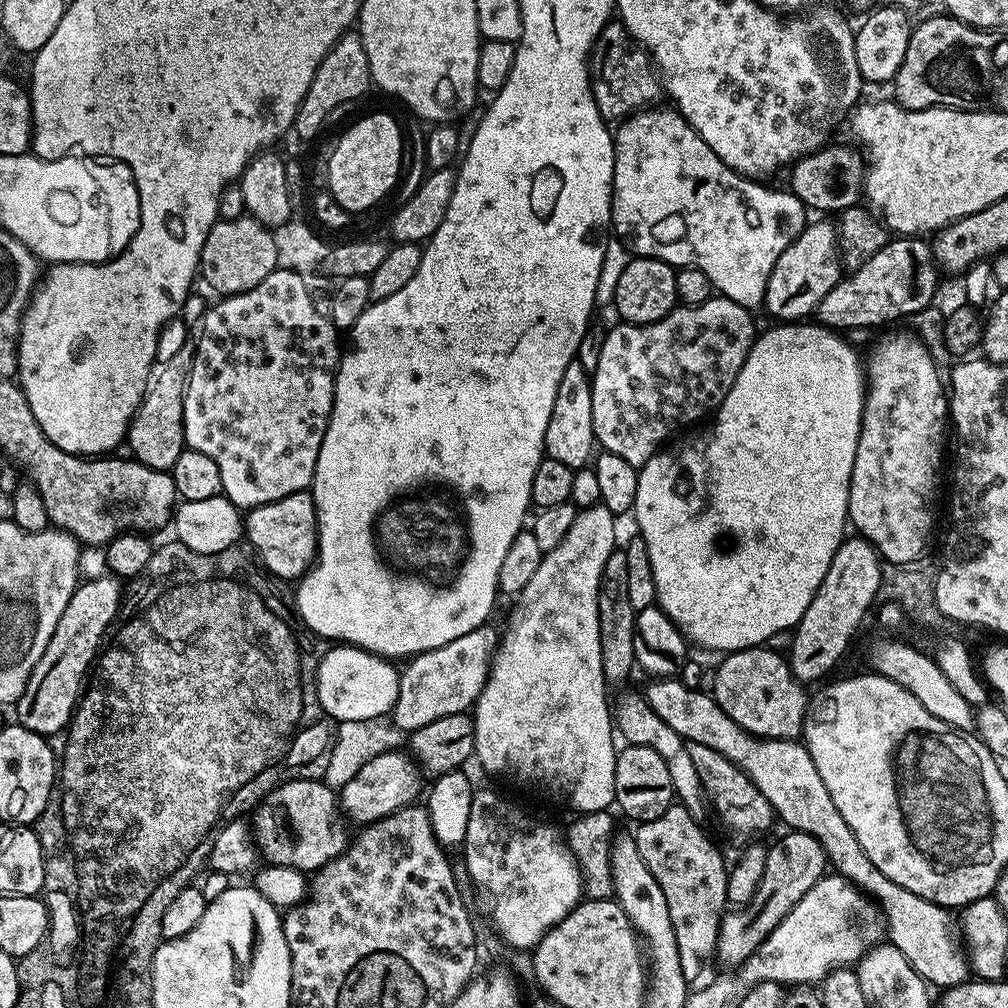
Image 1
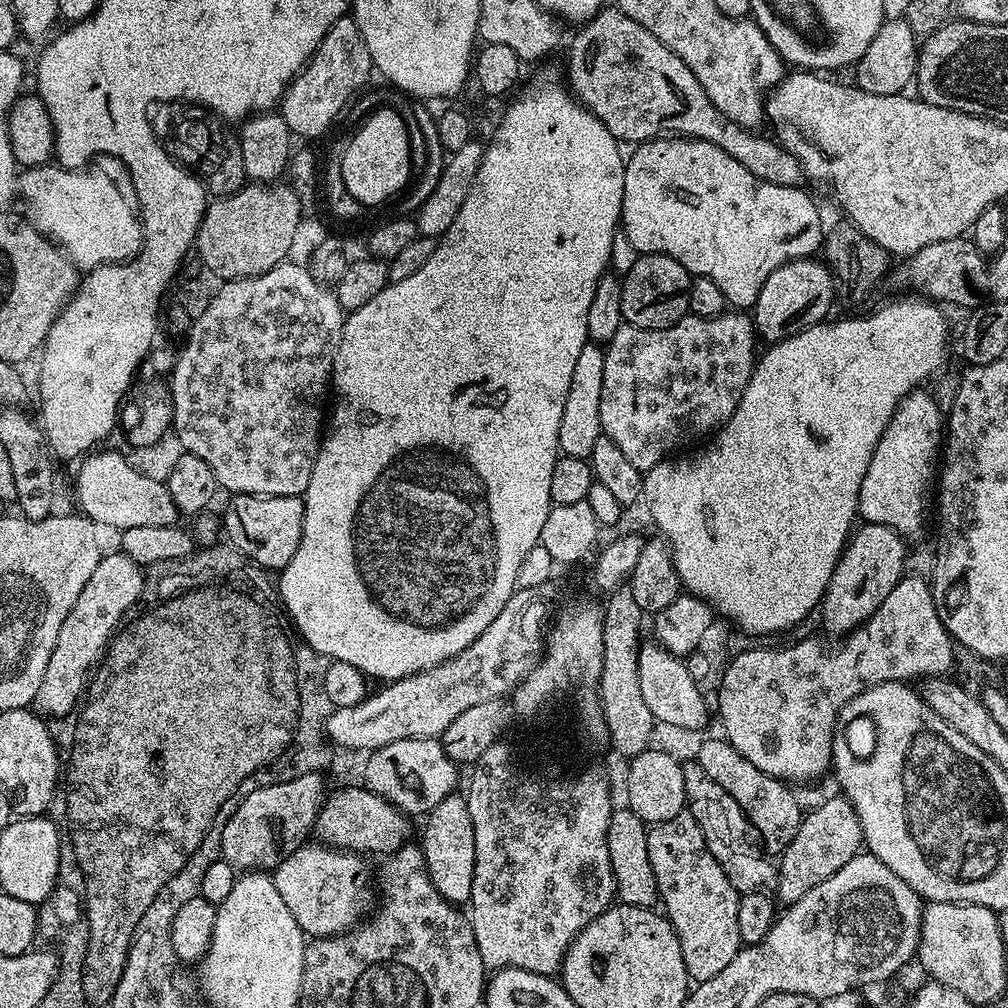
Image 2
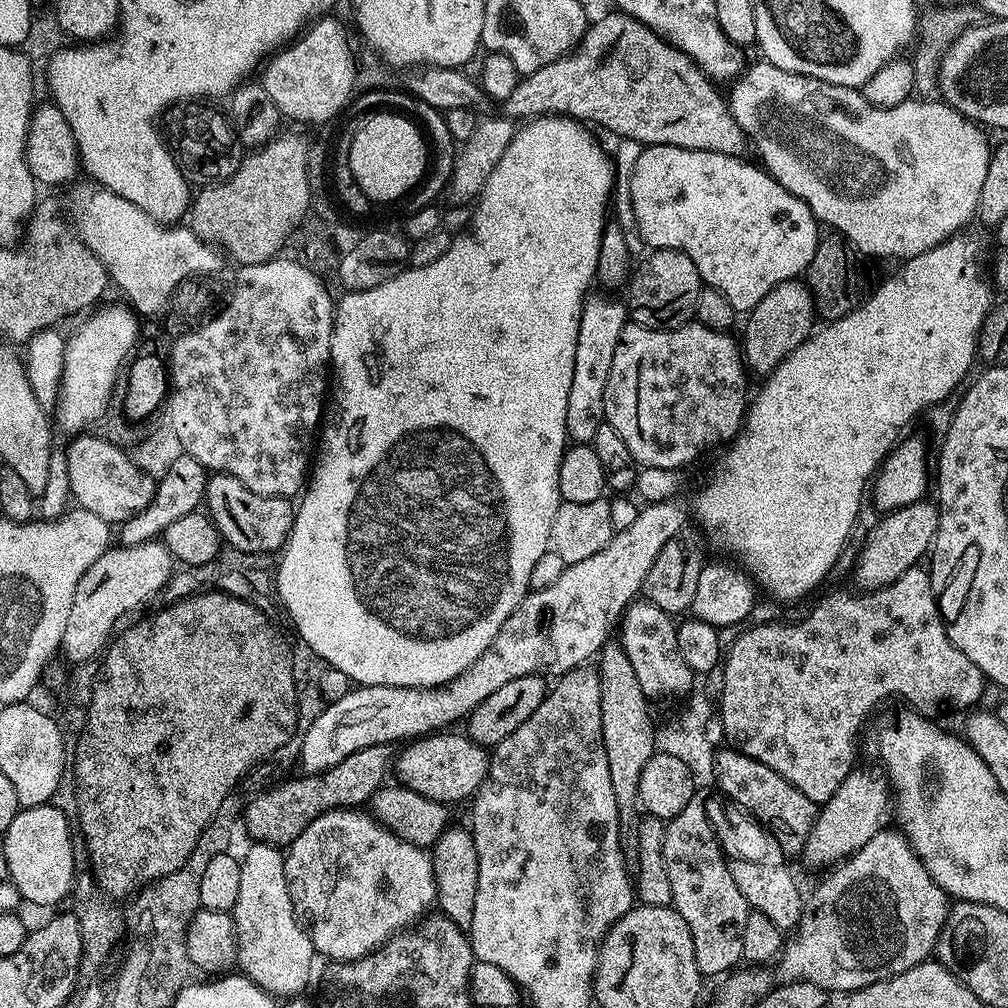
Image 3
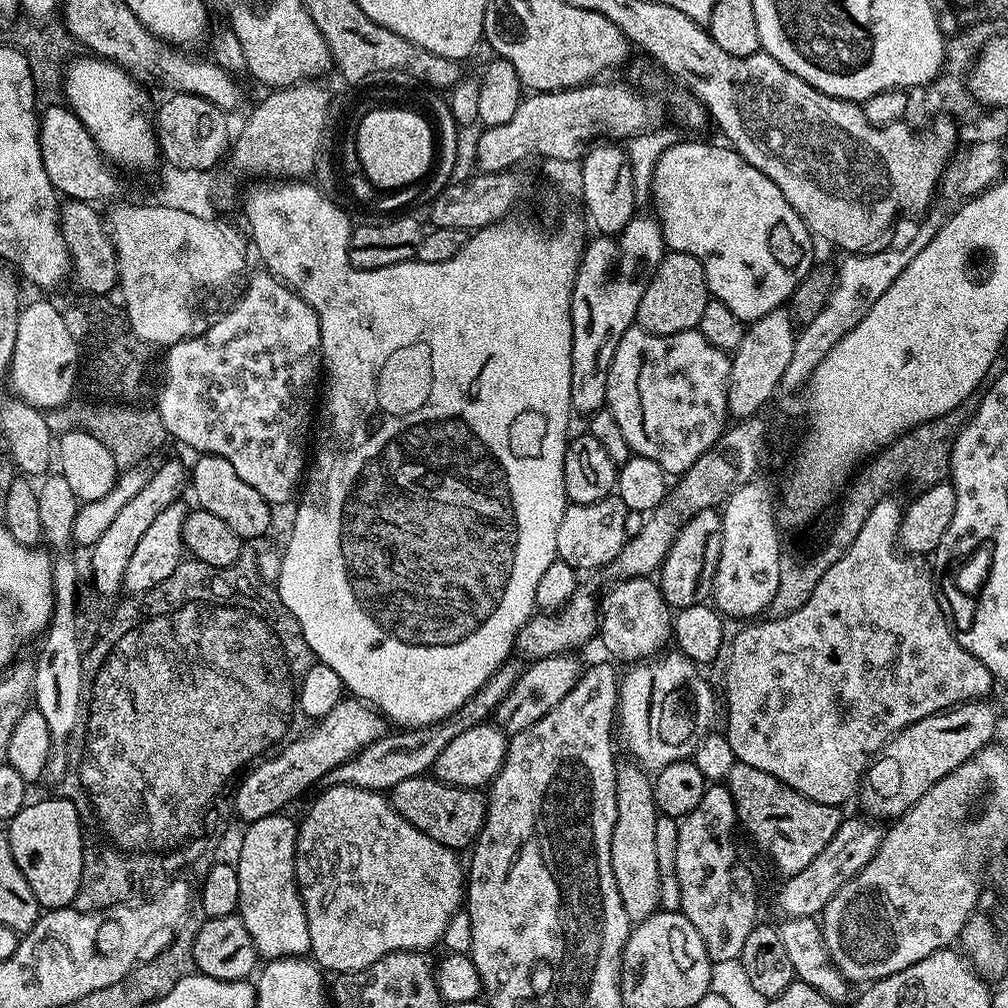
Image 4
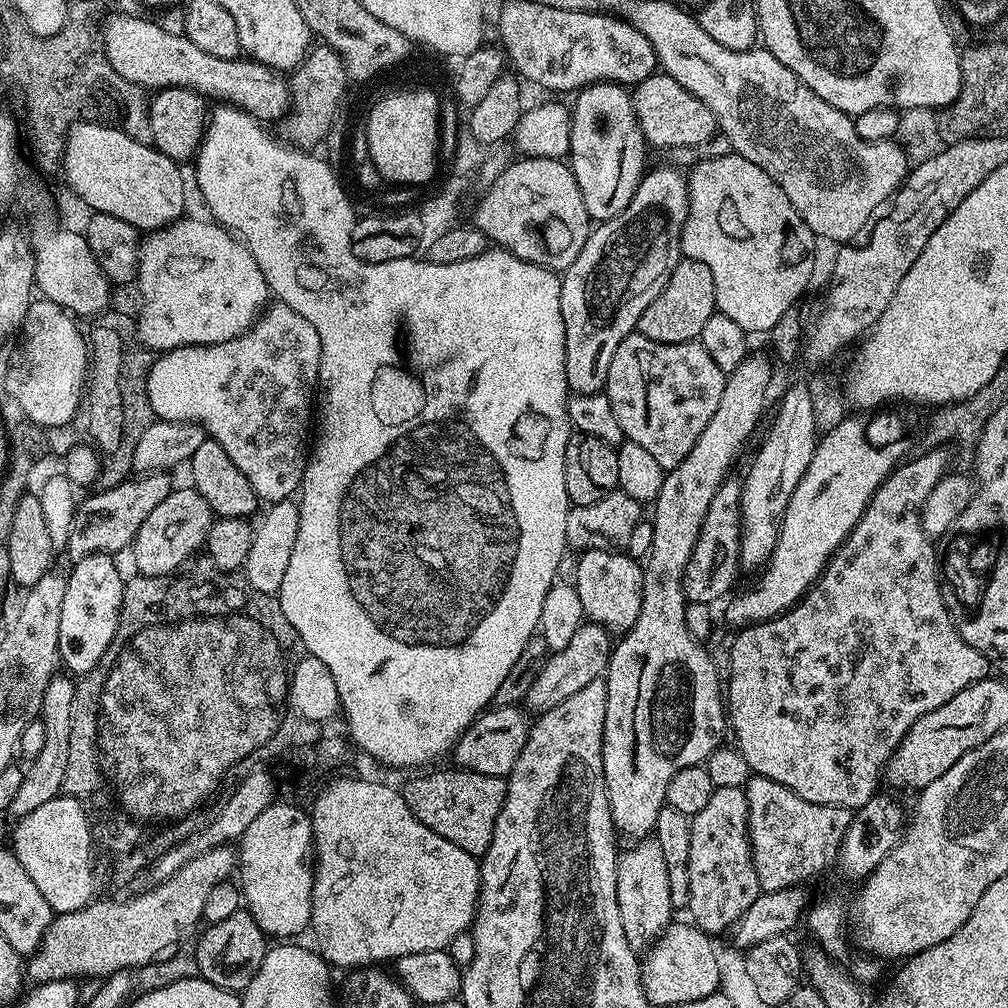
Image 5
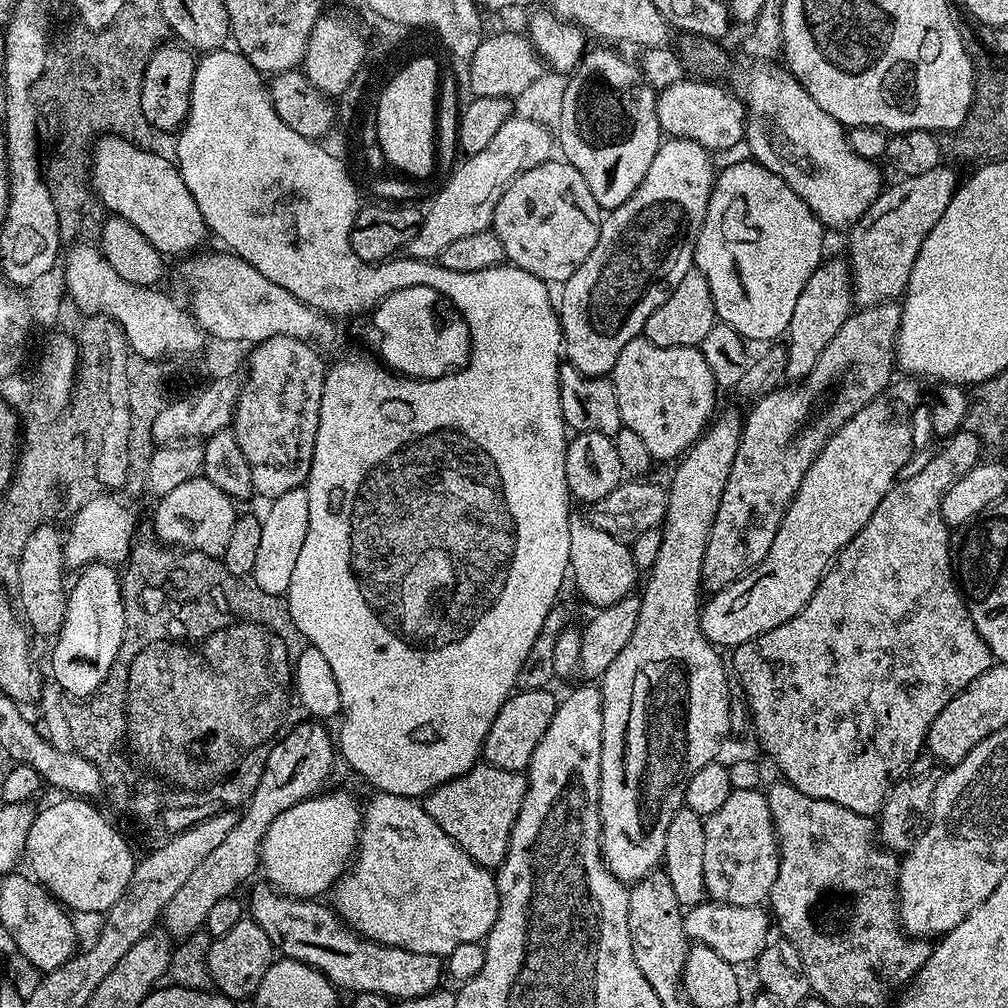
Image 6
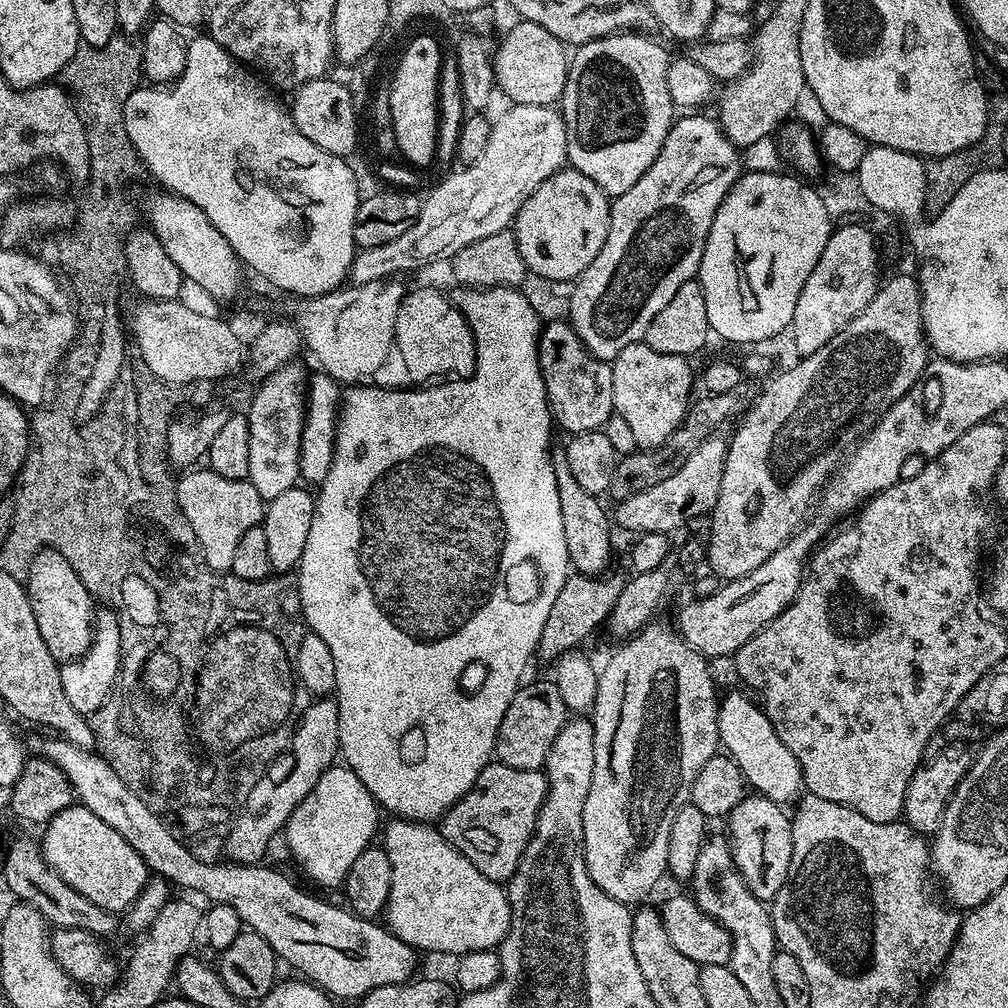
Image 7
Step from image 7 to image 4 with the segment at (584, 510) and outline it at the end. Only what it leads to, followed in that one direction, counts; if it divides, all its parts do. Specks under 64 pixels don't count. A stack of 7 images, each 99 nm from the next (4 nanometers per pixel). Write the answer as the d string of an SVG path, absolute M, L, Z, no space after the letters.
M630 576L615 581L617 584L598 600L598 640L604 643L604 648L617 661L639 662L647 660L659 653L665 647L664 643L673 635L673 613L665 604L660 585L655 579L646 576Z

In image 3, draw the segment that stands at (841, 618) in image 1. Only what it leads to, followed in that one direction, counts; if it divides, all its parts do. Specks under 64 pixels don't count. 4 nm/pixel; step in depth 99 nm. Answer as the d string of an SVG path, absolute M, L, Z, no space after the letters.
M925 498L879 517L881 520L869 530L868 537L860 548L856 580L861 589L885 588L902 574L906 574L906 570L917 567L921 558L929 555L940 532L940 509L930 501L931 499Z

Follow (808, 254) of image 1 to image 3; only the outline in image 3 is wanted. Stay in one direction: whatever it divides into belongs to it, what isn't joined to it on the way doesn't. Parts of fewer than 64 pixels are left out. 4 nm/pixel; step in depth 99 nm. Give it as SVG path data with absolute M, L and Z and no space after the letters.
M803 279L787 280L774 286L774 290L770 290L770 294L766 294L766 298L762 298L762 302L758 302L758 306L747 313L746 320L748 325L742 335L745 369L752 374L757 372L760 378L766 378L812 335L812 323L818 320L816 297Z

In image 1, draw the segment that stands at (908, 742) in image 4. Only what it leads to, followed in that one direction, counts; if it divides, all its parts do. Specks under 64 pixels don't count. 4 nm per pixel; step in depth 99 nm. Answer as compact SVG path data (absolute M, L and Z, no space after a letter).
M785 831L784 844L771 845L766 858L766 870L762 882L756 891L756 897L750 903L733 907L725 911L724 921L720 923L720 933L716 944L716 956L724 966L739 966L758 950L758 946L802 902L802 898L826 874L829 867L828 855L818 838L805 832Z

